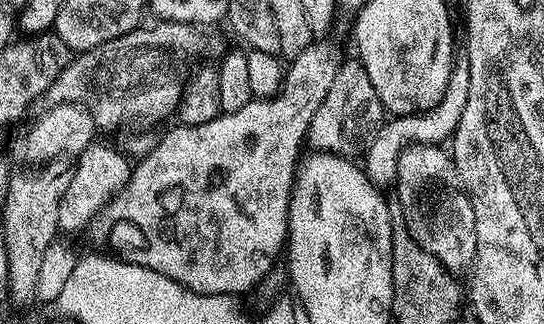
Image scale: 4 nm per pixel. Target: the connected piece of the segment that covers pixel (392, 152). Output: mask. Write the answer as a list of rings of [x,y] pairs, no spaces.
[[[460,53],[455,56],[446,93],[442,93],[442,101],[438,105],[418,115],[397,115],[389,118],[378,129],[374,141],[362,155],[362,166],[368,174],[369,181],[381,189],[391,188],[396,181],[398,157],[405,149],[413,143],[440,145],[451,140],[456,133],[458,121],[462,121],[462,109],[466,109],[466,97],[470,97],[470,69],[467,54]]]

